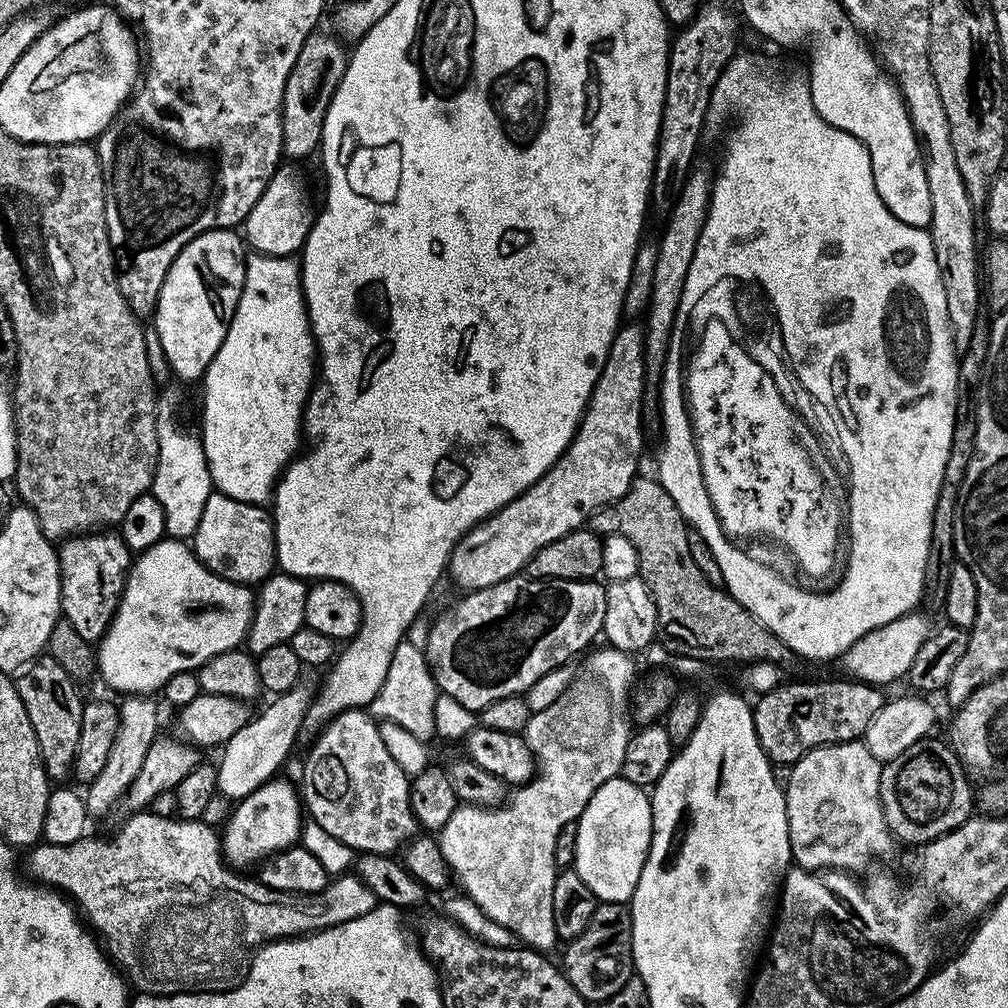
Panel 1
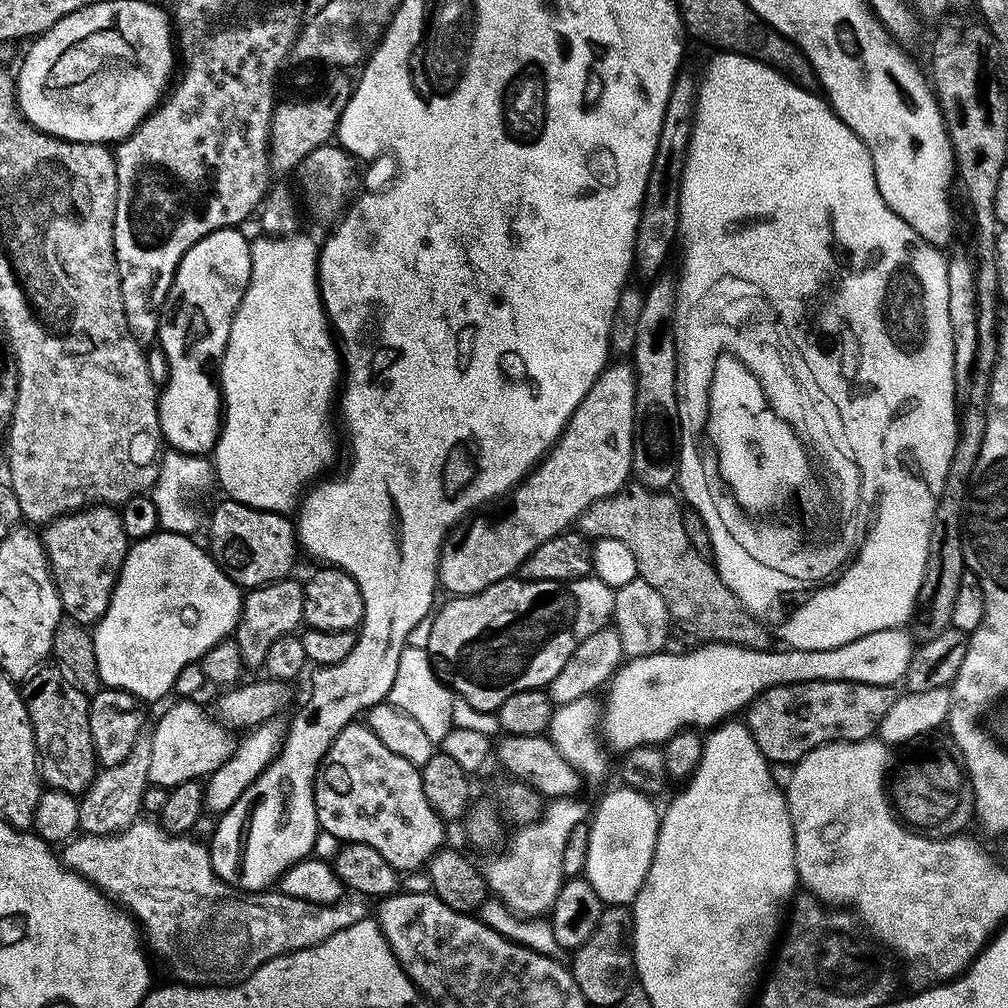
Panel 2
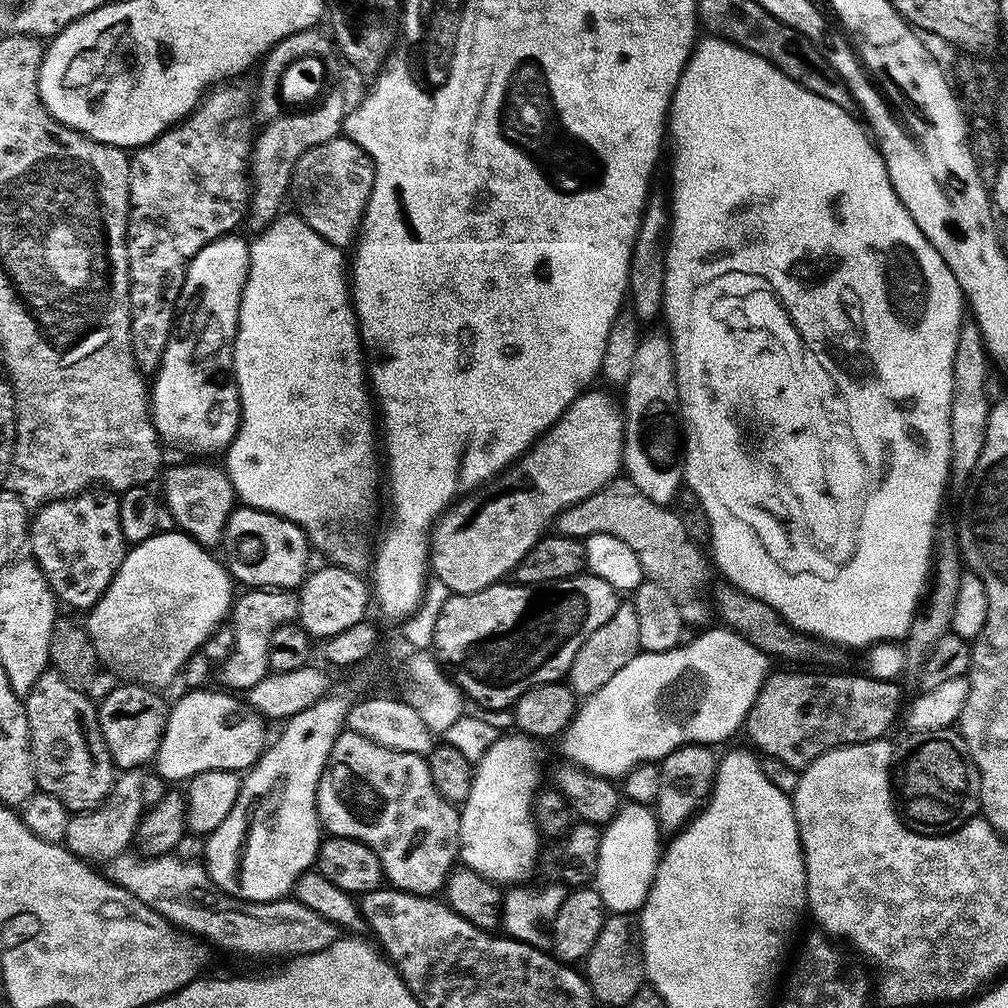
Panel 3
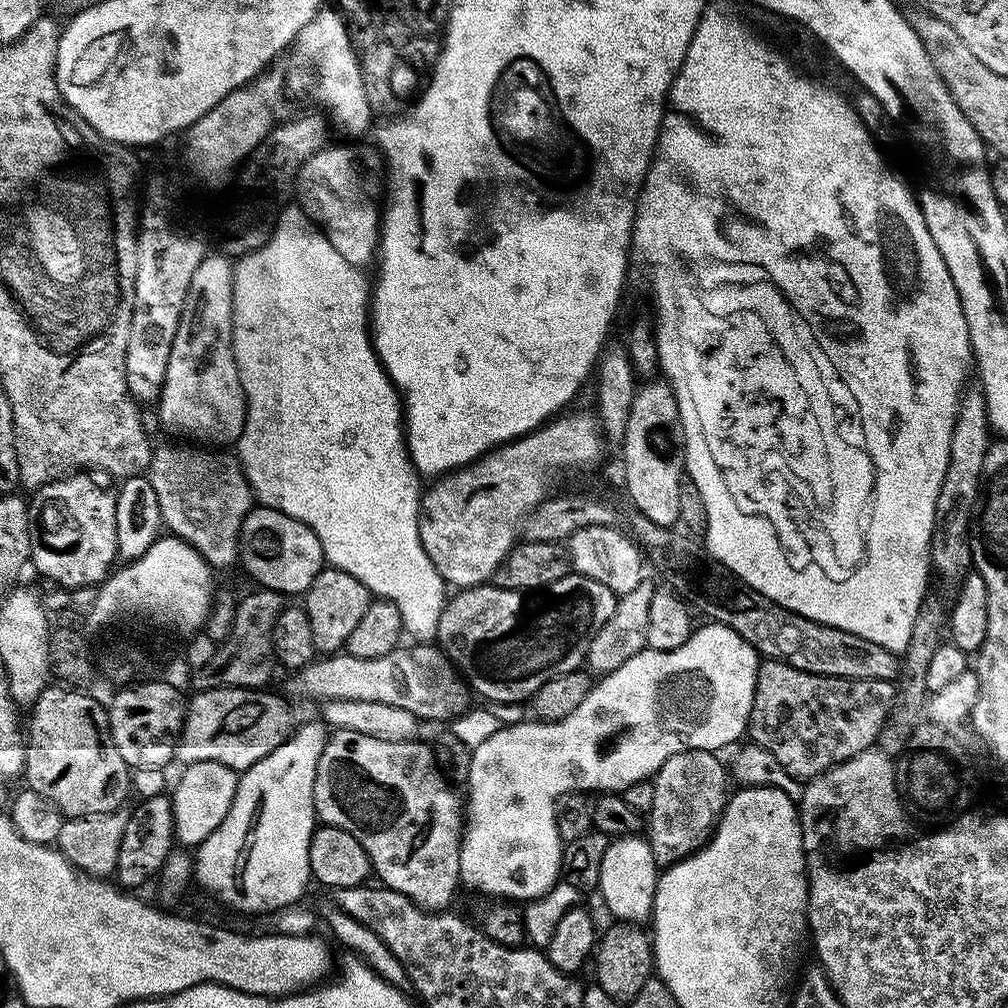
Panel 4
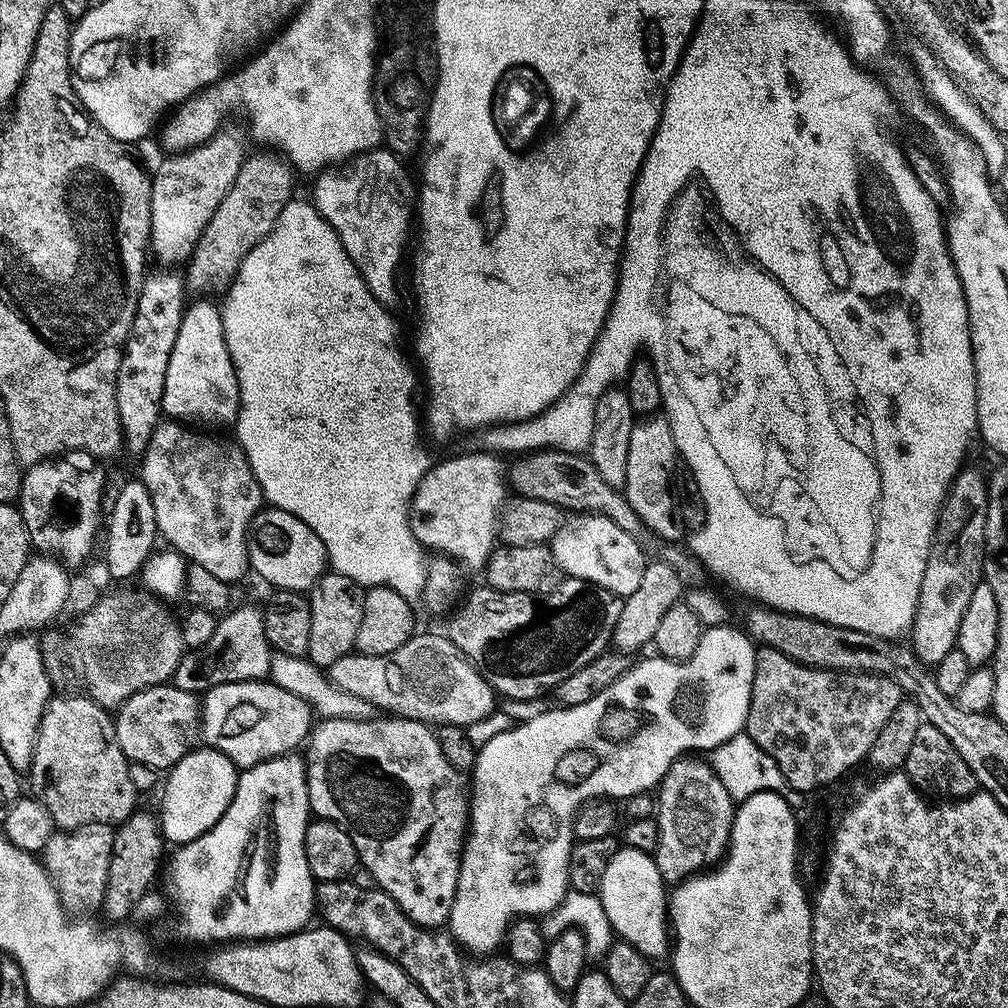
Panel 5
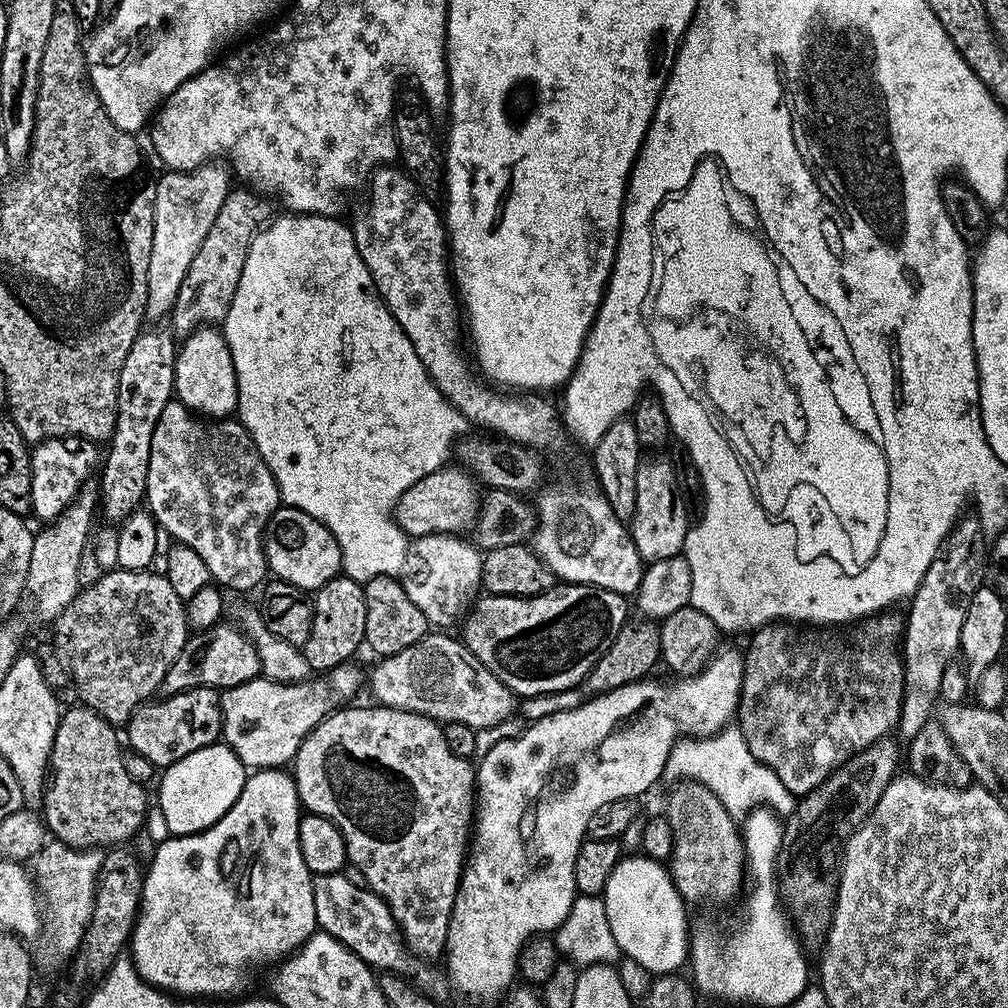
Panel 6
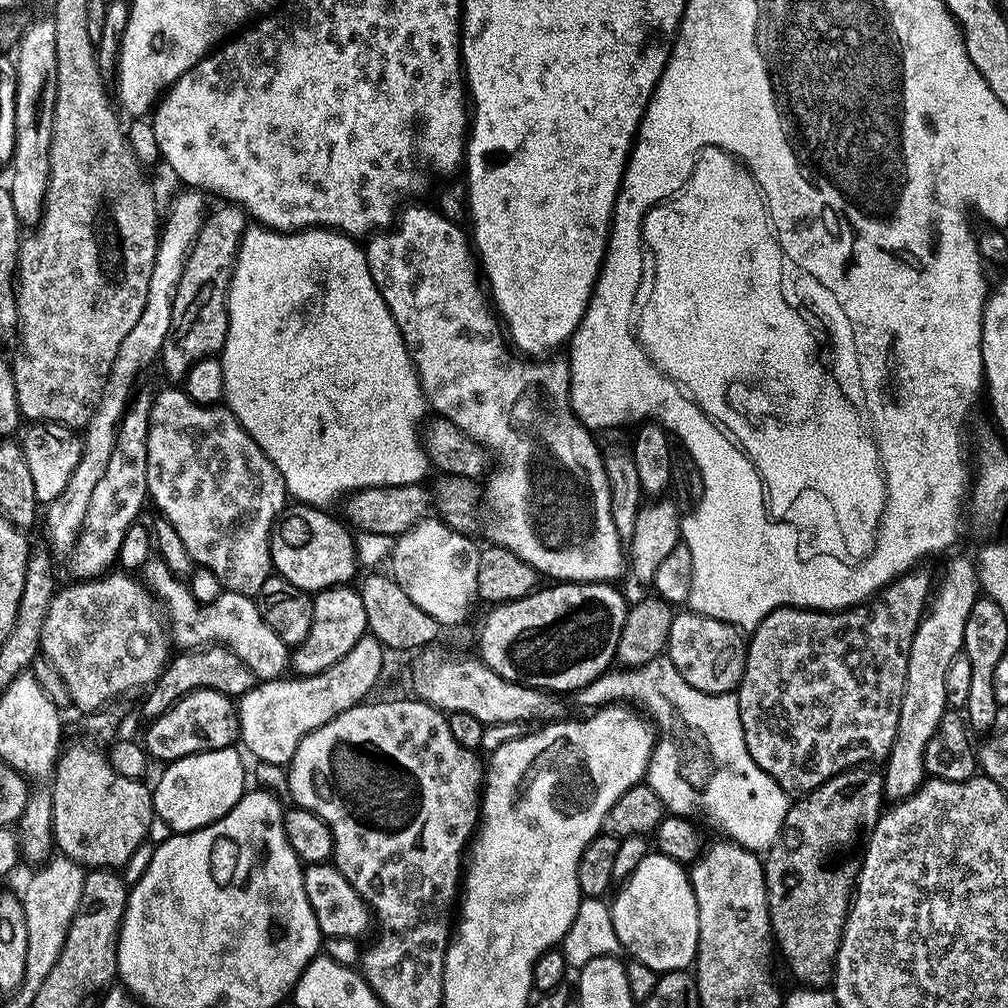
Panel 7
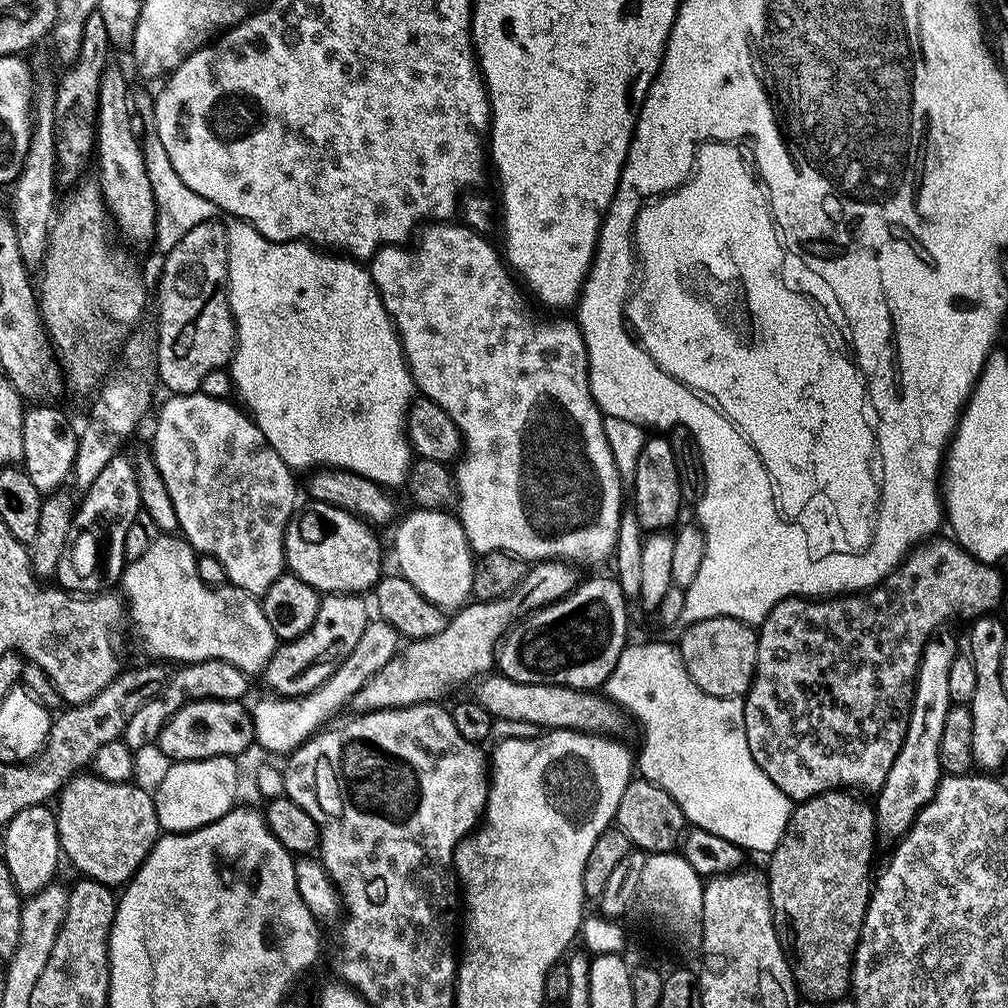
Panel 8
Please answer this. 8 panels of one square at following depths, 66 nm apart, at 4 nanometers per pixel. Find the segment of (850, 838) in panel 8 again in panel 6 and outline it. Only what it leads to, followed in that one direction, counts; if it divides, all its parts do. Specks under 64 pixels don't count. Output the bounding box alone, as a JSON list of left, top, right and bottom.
[778,739,902,945]

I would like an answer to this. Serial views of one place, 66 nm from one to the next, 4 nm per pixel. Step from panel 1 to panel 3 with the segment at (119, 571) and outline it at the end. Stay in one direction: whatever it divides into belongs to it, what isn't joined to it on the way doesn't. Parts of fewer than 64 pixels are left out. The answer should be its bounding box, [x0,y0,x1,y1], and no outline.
[27,490,126,610]

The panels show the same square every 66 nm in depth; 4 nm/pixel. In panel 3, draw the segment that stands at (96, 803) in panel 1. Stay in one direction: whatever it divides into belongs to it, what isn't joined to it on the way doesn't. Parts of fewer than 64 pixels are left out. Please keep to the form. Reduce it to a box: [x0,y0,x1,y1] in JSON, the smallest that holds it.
[63,769,146,862]

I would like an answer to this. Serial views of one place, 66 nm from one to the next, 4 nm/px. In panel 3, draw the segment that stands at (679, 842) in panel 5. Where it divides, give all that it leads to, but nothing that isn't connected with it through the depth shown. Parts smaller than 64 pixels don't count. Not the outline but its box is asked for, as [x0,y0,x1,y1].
[652,744,718,836]

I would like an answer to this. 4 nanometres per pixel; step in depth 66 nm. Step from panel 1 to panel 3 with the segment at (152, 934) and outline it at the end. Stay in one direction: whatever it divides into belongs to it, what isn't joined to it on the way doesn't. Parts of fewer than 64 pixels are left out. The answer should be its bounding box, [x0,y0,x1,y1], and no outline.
[106,854,342,958]

